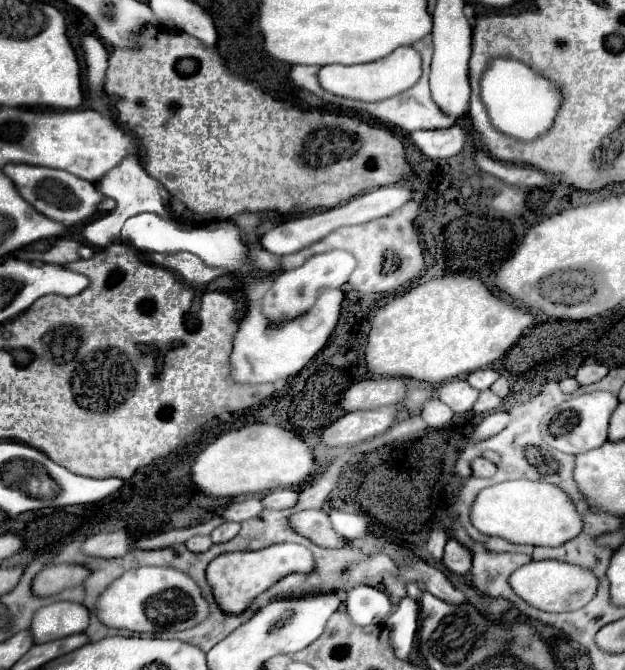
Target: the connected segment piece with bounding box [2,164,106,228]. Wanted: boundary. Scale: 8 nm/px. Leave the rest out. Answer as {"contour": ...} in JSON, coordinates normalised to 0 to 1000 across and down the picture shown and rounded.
{"contour":[[[13,245],[3,251],[6,260],[26,275],[32,293],[48,301],[64,319],[115,340],[141,331],[157,319],[160,301],[170,296],[154,284],[154,278],[141,269],[128,269],[125,263],[115,263],[106,254],[86,254],[86,251],[67,251],[67,248],[45,248],[45,245]]]}

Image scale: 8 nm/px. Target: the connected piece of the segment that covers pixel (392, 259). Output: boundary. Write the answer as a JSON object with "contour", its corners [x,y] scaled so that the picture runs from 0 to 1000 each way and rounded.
{"contour":[[[656,299],[624,322],[602,325],[573,337],[547,337],[531,346],[531,370],[550,370],[573,388],[573,397],[557,418],[566,433],[582,439],[627,436],[659,418],[678,400],[675,370],[662,343],[662,325],[669,322],[669,313],[672,307]]]}

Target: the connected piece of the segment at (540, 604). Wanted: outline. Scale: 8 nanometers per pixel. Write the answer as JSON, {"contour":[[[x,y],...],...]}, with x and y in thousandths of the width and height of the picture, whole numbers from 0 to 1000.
{"contour":[[[851,836],[848,842],[829,848],[816,860],[816,875],[835,896],[842,896],[848,904],[861,910],[912,913],[931,907],[950,893],[957,869],[954,857],[947,857],[947,851],[934,851],[931,845],[915,845],[909,839],[890,839],[890,836],[864,836],[864,839]]]}

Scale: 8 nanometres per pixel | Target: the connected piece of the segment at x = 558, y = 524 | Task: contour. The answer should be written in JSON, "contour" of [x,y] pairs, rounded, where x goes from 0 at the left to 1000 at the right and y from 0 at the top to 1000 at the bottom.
{"contour":[[[813,716],[774,728],[755,752],[755,782],[771,797],[851,815],[896,815],[922,803],[934,788],[934,776],[915,743],[896,725],[851,716]]]}

